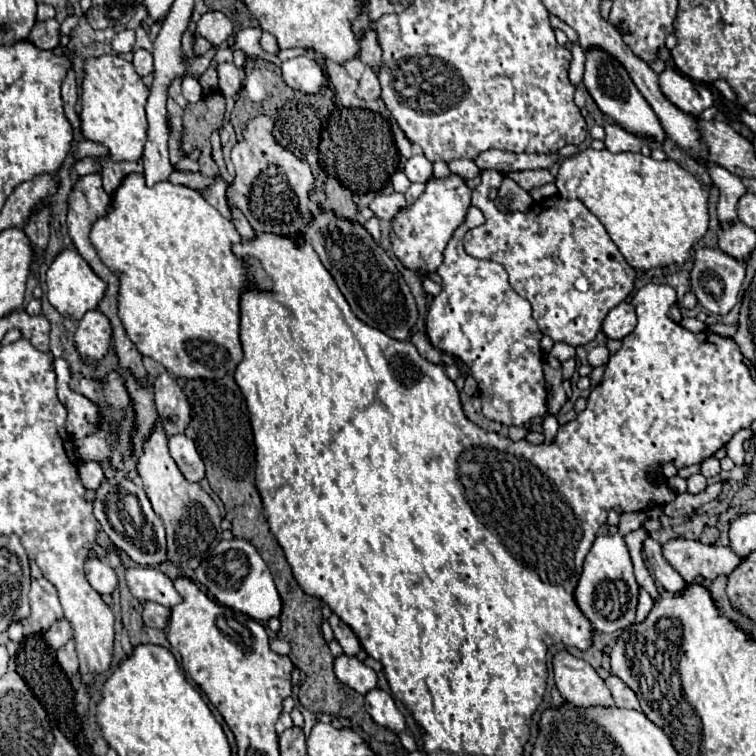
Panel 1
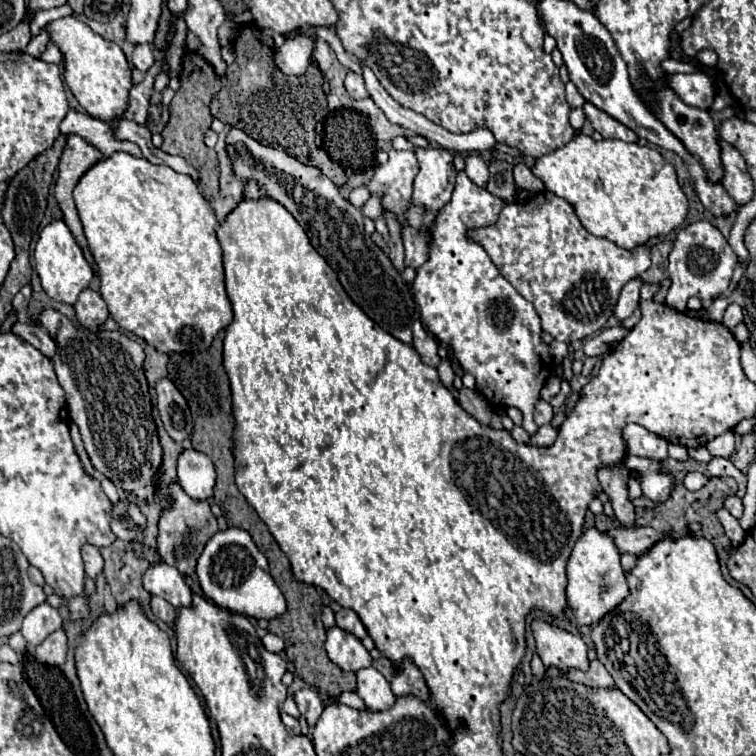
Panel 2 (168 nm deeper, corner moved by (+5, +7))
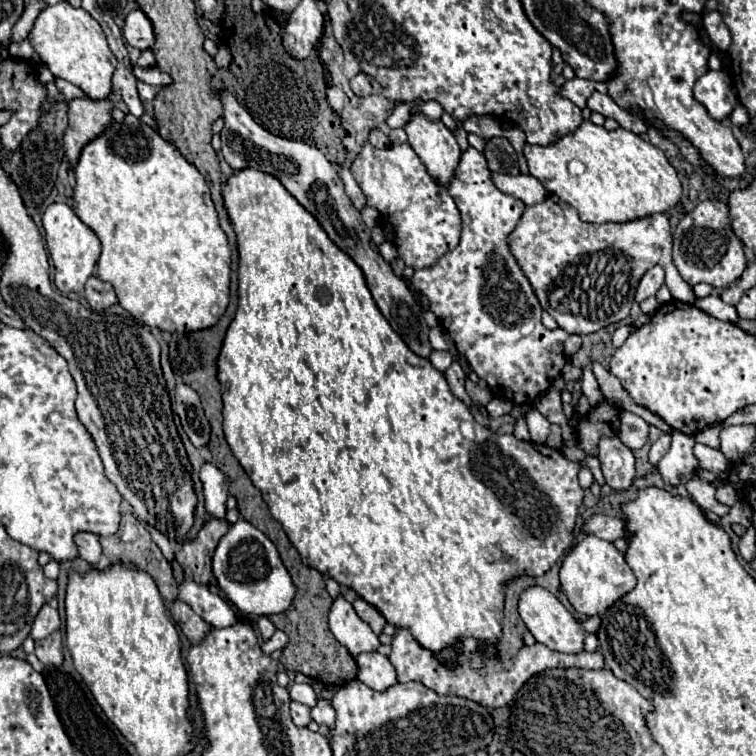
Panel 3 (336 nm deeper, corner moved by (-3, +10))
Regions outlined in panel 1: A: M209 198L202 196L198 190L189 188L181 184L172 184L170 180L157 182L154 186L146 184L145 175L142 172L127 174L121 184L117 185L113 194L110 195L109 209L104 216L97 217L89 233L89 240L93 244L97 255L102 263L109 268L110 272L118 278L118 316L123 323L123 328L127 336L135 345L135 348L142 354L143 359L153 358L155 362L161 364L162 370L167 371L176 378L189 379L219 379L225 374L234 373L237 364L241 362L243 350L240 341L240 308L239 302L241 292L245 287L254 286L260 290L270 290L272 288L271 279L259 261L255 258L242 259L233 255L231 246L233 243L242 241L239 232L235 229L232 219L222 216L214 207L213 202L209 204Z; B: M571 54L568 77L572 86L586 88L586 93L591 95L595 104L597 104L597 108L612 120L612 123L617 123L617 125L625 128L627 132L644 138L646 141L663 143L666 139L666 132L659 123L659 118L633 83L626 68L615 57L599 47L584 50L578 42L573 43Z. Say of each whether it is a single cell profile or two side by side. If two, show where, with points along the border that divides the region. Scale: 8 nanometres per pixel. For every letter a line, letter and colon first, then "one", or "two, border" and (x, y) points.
A: one
B: two, border (584, 50), (584, 68), (582, 85)

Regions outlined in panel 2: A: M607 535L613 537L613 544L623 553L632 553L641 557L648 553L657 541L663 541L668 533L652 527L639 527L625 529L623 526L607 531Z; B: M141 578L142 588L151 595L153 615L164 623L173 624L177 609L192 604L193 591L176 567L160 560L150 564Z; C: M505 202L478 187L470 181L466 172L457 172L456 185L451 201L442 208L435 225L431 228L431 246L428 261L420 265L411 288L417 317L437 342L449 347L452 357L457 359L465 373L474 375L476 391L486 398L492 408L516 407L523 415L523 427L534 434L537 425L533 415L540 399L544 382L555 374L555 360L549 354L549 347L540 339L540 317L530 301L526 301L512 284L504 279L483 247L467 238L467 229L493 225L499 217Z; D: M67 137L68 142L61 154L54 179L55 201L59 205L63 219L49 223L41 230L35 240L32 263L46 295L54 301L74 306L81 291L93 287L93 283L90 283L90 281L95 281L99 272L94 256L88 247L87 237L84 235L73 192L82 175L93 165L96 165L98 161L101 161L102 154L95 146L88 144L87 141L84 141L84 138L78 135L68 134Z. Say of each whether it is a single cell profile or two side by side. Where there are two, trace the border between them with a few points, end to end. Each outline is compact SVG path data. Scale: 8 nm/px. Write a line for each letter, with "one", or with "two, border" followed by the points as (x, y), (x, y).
A: one
B: two, border (151, 595), (156, 594), (165, 598), (176, 609)
C: one
D: two, border (63, 219), (79, 248), (95, 277)

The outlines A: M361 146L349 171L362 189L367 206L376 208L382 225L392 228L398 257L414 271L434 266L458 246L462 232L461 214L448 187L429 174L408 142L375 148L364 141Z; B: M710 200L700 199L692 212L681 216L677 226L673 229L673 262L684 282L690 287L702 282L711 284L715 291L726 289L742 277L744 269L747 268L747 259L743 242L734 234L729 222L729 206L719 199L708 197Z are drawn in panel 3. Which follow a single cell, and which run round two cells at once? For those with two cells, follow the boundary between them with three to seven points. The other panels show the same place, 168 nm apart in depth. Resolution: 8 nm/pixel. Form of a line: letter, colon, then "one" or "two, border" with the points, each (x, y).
A: one
B: one

